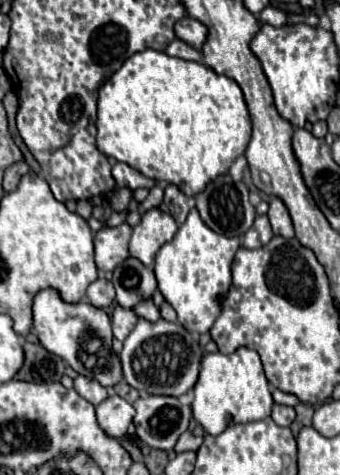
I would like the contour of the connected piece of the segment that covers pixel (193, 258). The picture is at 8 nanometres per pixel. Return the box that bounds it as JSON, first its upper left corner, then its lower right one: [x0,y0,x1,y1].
[155,210,241,332]

